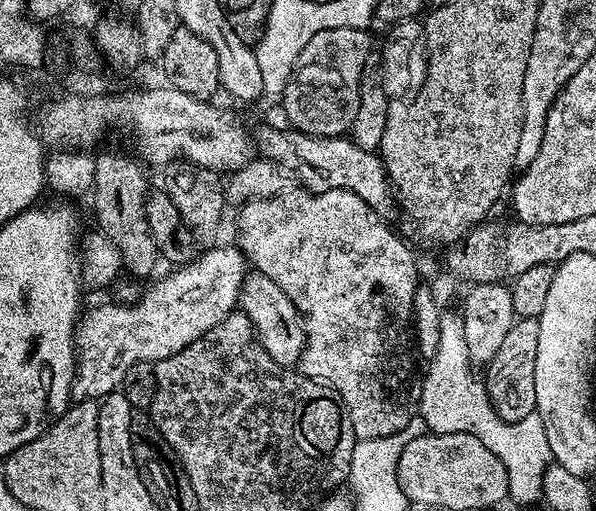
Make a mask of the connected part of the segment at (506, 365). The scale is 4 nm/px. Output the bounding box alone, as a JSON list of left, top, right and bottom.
[485,318,539,423]

